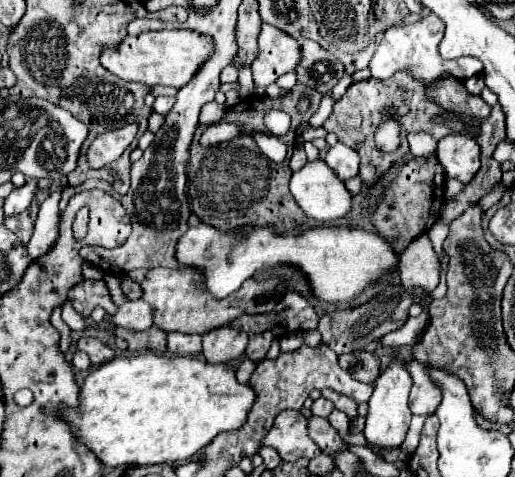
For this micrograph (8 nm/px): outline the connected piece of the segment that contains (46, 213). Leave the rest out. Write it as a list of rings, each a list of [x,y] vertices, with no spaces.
[[[58,187],[56,191],[52,191],[52,195],[40,205],[40,213],[34,225],[32,239],[26,245],[32,259],[38,259],[40,255],[44,255],[50,249],[50,245],[56,243],[58,239],[58,223],[60,223],[58,203],[62,199],[62,189],[64,187]]]

